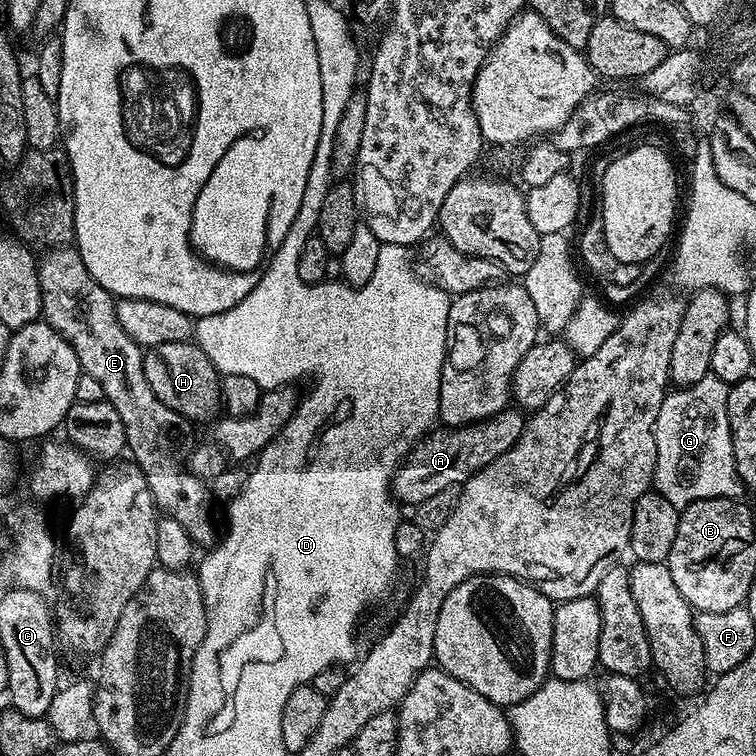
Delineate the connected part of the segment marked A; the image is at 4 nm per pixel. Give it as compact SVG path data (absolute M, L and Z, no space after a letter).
M509 406L476 424L464 424L460 428L444 426L439 429L441 432L429 431L396 467L390 485L391 495L401 505L415 506L426 502L426 498L434 498L434 494L442 494L447 488L463 485L475 472L490 466L494 458L502 458L502 454L506 454L506 450L510 450L510 446L522 438L525 423L525 413L515 406Z

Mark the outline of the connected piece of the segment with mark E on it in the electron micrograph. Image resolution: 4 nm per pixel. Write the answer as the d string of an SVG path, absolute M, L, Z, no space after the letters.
M61 246L45 251L39 257L36 269L38 270L38 286L42 290L42 320L47 327L55 330L78 354L81 372L90 374L102 385L104 399L114 410L118 410L118 418L122 418L122 426L126 430L126 448L131 459L144 471L146 482L152 491L152 497L157 509L163 515L174 518L186 534L190 534L193 545L212 546L218 539L216 524L212 521L212 500L208 497L209 485L205 481L194 478L183 463L180 464L172 457L172 451L180 444L180 435L184 432L186 421L179 416L166 402L158 402L154 390L150 390L150 382L146 382L144 373L144 352L139 344L135 344L122 330L116 313L117 301L96 279L86 270L79 251L72 246Z

